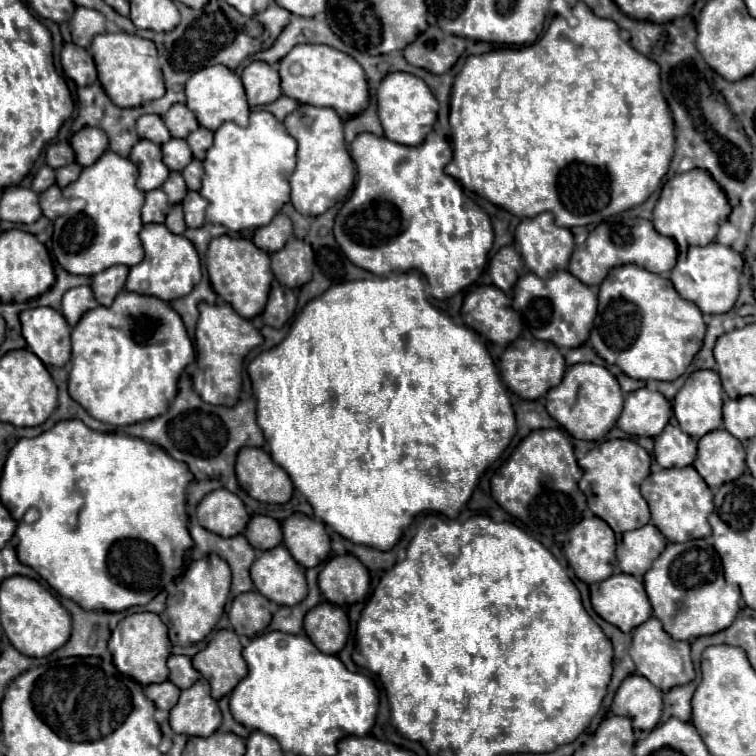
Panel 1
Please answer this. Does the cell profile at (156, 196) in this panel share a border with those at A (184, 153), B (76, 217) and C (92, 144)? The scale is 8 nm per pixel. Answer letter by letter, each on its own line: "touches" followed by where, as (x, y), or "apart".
A: apart
B: touches (141, 208)
C: apart

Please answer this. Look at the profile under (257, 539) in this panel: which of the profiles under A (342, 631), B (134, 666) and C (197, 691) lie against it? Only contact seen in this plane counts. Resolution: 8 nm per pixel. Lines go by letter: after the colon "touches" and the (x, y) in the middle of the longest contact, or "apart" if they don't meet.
A: apart
B: apart
C: apart

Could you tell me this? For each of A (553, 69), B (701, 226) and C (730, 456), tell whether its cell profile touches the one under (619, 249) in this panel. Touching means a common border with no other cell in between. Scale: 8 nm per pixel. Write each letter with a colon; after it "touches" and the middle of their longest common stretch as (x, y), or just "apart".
A: touches (602, 221)
B: touches (665, 235)
C: apart

